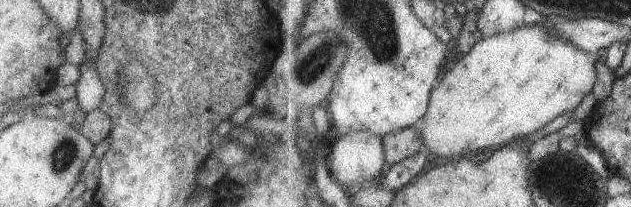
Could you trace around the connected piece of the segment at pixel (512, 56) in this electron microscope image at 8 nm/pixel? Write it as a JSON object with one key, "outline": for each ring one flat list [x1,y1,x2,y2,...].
{"outline":[[533,24,511,33,484,37,459,59,431,92,429,109,423,116,424,128,420,131,423,149,434,153,442,163,452,162,472,156,484,148,503,147,520,137,535,133,558,118,559,114,576,110,596,84,595,64,600,57,552,37,549,34,550,27]]}

